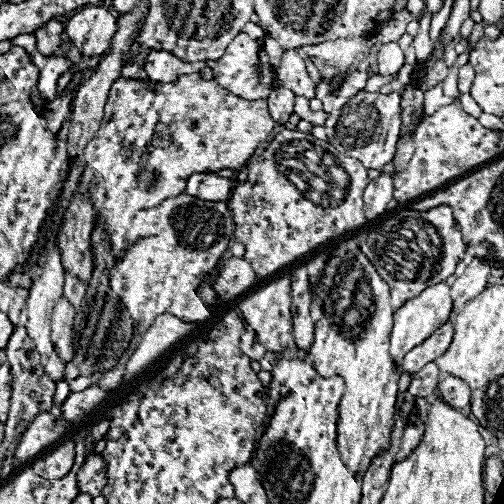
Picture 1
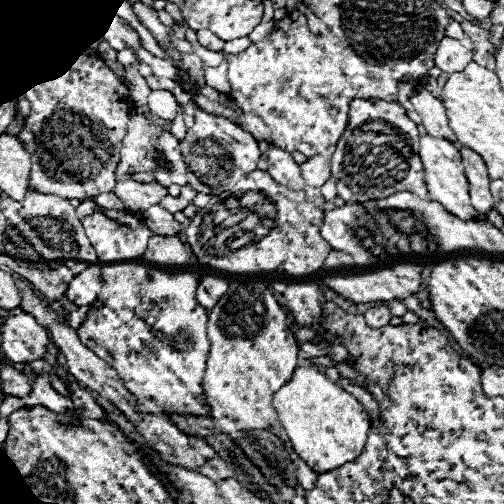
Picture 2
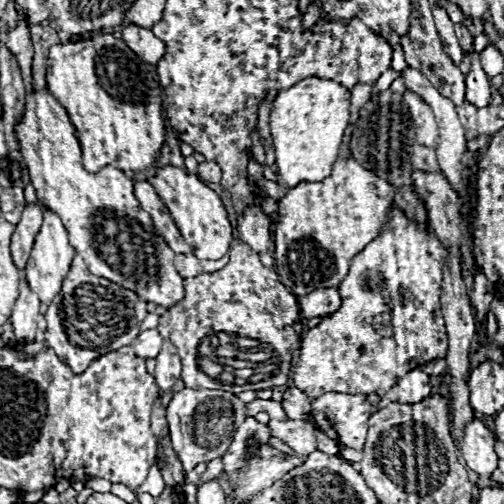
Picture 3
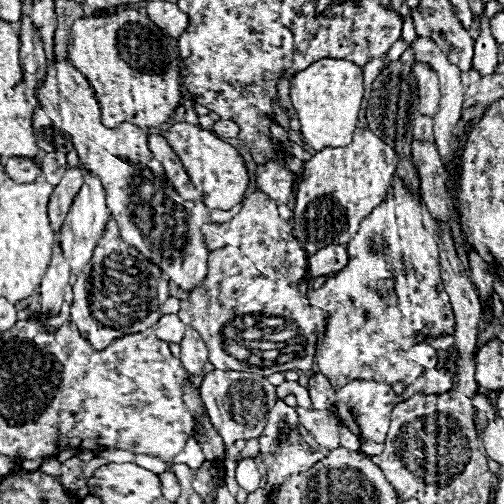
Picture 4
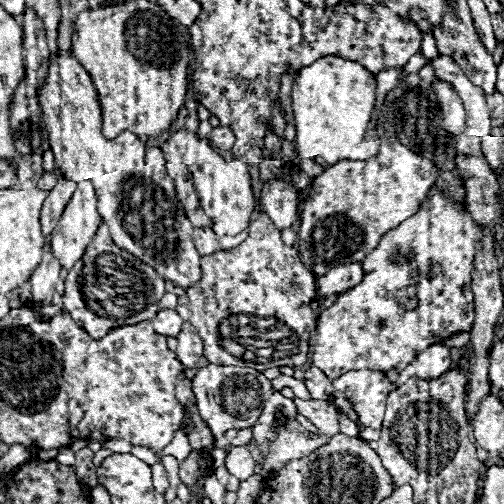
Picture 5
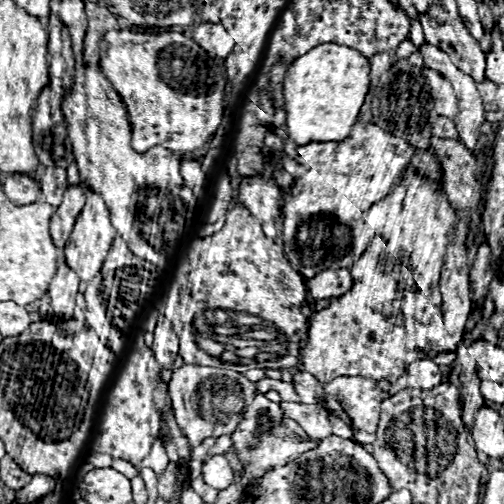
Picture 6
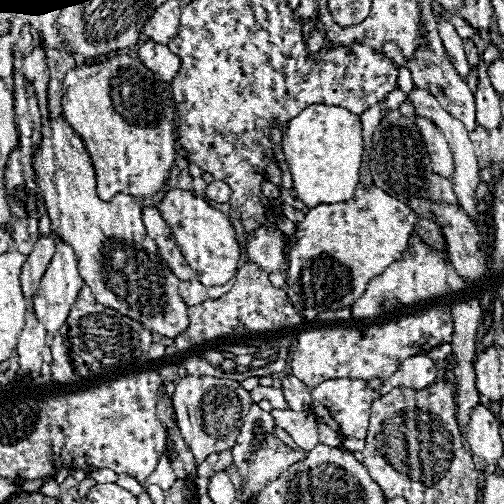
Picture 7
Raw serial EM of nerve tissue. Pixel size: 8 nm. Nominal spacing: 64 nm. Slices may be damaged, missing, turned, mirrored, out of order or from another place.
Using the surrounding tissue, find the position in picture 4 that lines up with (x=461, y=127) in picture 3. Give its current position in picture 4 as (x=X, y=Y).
(x=459, y=96)

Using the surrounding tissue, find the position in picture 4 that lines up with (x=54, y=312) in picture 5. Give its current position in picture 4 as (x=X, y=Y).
(x=61, y=323)

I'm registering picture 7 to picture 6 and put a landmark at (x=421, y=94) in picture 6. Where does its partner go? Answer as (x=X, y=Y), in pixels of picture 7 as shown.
(x=415, y=149)

